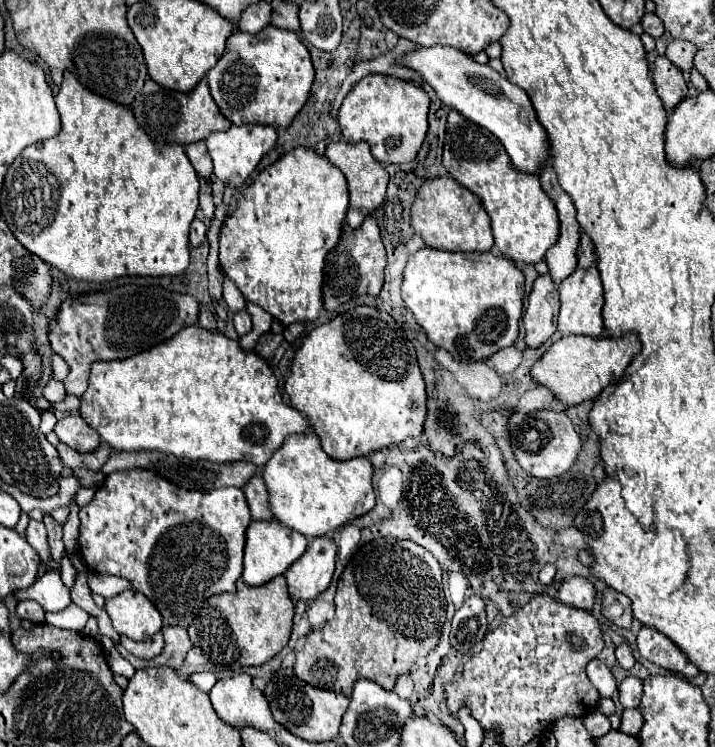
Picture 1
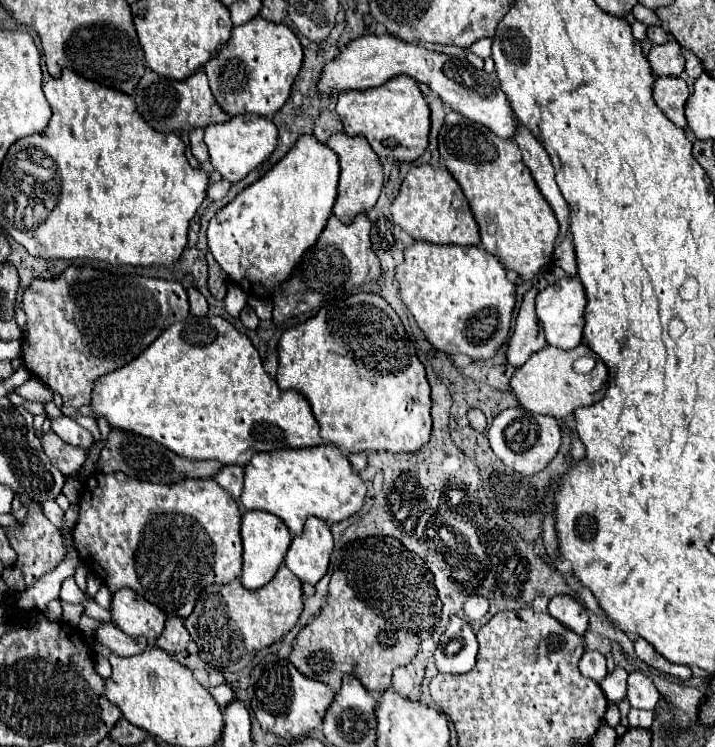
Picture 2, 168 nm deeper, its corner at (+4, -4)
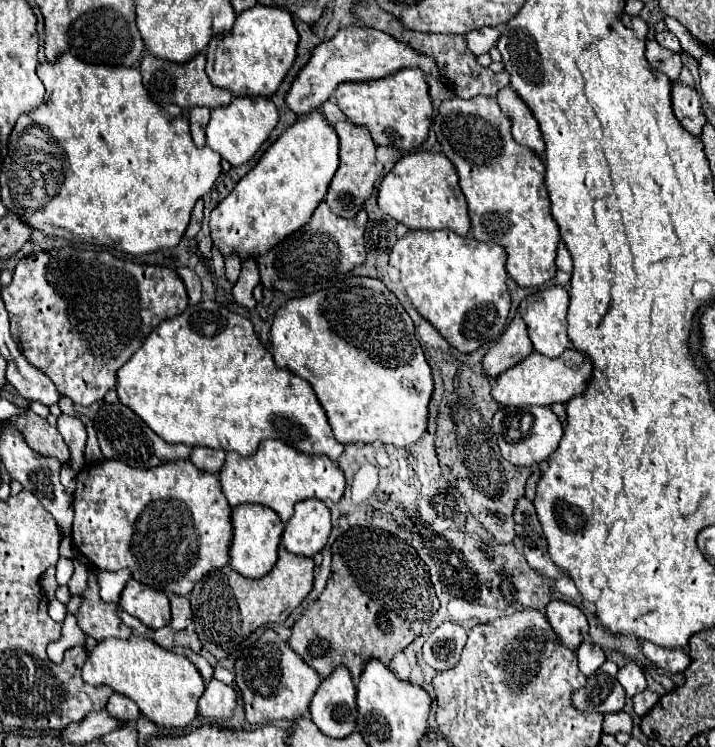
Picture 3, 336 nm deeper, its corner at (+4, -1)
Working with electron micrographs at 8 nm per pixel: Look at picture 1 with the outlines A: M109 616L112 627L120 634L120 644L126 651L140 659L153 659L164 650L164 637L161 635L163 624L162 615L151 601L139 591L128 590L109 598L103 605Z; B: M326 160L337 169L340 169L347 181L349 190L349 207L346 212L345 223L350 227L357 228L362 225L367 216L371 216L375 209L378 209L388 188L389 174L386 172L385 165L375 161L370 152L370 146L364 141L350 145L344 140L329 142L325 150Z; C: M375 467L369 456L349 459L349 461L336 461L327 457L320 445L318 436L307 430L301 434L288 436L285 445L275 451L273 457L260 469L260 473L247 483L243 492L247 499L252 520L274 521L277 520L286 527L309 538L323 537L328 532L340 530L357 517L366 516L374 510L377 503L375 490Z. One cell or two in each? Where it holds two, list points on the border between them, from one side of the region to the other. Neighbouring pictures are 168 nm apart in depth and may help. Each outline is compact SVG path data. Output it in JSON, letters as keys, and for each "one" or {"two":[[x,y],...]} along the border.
{"A":{"two":[[160,632],[156,632],[145,640],[134,640],[121,636]]},"B":"one","C":{"two":[[260,472],[268,494],[269,506],[275,519]]}}

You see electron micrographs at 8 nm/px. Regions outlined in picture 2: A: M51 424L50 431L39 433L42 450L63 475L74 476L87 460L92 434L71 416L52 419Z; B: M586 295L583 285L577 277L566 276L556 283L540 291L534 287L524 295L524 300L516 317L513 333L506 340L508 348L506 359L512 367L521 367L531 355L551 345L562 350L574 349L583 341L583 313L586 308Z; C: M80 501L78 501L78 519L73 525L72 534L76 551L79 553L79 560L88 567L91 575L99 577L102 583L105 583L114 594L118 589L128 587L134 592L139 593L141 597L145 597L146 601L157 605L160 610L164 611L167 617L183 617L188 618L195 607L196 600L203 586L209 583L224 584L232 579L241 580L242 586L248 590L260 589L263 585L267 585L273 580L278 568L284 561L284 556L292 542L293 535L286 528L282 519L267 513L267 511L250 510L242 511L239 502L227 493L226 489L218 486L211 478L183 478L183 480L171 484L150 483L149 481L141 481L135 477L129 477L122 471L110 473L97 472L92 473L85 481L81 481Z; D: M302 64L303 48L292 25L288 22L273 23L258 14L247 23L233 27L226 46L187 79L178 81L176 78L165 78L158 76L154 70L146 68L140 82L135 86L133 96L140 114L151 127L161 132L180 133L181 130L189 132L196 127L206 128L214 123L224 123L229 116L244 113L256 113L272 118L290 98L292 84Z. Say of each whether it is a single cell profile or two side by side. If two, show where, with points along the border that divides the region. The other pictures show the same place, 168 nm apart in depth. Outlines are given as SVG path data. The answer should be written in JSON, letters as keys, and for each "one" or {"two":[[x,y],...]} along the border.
{"A":{"two":[[51,429],[65,442],[86,450]]},"B":{"two":[[538,291],[534,297],[534,311],[547,344]]},"C":{"two":[[243,511],[240,518],[242,563],[239,577]]},"D":{"two":[[203,68],[212,95],[228,116]]}}

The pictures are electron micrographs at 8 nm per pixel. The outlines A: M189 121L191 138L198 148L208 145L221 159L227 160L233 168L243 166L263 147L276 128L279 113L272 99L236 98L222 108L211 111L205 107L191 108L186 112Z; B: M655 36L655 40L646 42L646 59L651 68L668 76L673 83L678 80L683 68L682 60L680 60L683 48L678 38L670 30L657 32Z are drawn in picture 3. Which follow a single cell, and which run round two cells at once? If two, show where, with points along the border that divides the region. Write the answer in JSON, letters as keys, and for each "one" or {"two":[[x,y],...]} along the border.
{"A":{"two":[[211,111],[204,130],[207,144]]},"B":{"two":[[656,39],[667,49],[680,53]]}}

